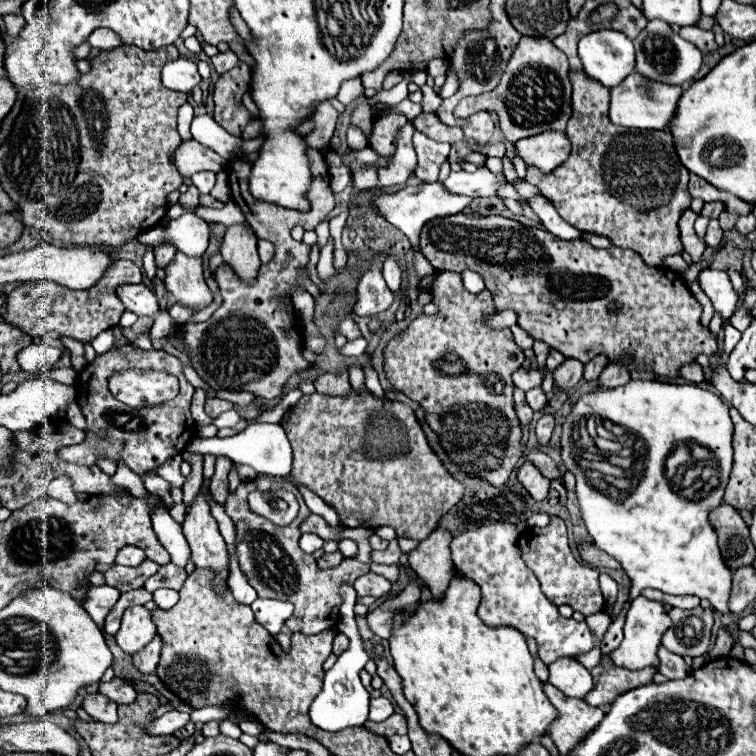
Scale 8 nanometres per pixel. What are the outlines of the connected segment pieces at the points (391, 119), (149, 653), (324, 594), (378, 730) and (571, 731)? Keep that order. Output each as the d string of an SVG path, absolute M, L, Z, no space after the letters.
M387 113L380 117L373 118L373 128L367 138L369 148L375 150L381 158L391 158L395 152L395 142L393 134L408 122L408 119L397 113Z
M157 634L141 652L133 654L133 664L141 670L141 672L155 672L157 664L159 664L159 652L161 652L161 636Z
M247 480L237 486L235 492L229 492L225 500L225 512L233 520L235 530L237 530L237 540L235 540L235 556L237 562L247 576L249 584L255 588L255 592L261 598L277 598L277 600L287 600L295 606L293 616L287 620L287 628L291 632L303 632L303 634L319 634L321 630L333 628L337 624L337 612L341 606L341 596L339 596L339 584L347 582L353 584L361 574L369 572L369 564L361 564L357 560L343 560L335 568L319 568L315 558L311 554L301 552L297 546L299 542L299 524L309 514L309 508L305 504L300 492L293 486L292 492L299 501L300 509L297 520L293 520L289 526L277 526L257 514L253 514L247 506L247 496L249 490L275 490L275 484L269 482L259 482L259 480Z
M391 714L387 720L383 722L371 722L367 720L363 724L369 732L375 732L375 734L381 734L381 736L393 736L393 734L407 734L407 720L403 714Z
M541 682L543 692L547 694L549 702L557 708L557 718L549 724L549 736L553 738L559 754L569 754L577 740L585 736L585 732L593 730L597 722L601 722L603 710L593 708L585 704L585 700L579 698L567 698L563 692L559 692L553 684Z

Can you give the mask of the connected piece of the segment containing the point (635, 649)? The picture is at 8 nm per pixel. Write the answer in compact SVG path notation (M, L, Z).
M637 596L631 602L627 616L625 616L625 628L623 628L625 638L623 638L621 646L611 652L611 660L617 666L629 668L629 670L639 670L639 668L645 668L645 666L657 666L659 664L657 662L657 648L659 648L661 636L669 628L669 624L671 624L671 620L669 620L661 602L647 600L645 596Z

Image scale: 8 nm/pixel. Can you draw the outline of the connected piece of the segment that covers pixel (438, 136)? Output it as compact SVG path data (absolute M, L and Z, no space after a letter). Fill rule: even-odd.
M421 112L415 120L413 120L413 126L415 130L423 132L425 136L429 136L431 140L435 142L447 142L447 144L455 144L457 140L461 140L463 132L461 128L451 128L451 126L445 126L437 114L427 114L427 112Z

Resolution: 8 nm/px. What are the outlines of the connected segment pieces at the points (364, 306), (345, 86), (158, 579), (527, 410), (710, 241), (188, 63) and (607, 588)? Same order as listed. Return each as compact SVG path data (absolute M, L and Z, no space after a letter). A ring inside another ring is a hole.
M377 260L373 262L371 270L367 270L359 278L357 286L357 304L355 304L355 314L357 316L375 316L383 310L387 310L393 302L393 292L387 288L383 274L381 274L383 262Z
M359 78L345 80L345 82L341 84L341 88L339 88L337 100L347 106L347 104L351 104L351 102L361 94L361 90L363 90L363 86L361 86L361 80L359 80Z
M165 564L161 566L147 582L145 582L145 590L147 592L155 592L157 588L173 588L173 590L179 590L183 586L187 578L187 572L175 564Z
M519 388L515 390L515 412L517 412L517 418L519 418L521 424L529 424L529 422L531 422L533 410L531 410L531 406L525 402L525 392L521 392Z
M711 220L709 226L707 226L707 236L705 236L707 246L713 246L713 248L719 246L721 244L721 238L723 238L723 230L721 230L719 222L717 220Z
M177 58L167 62L161 70L161 78L167 88L177 92L191 92L201 82L197 64L189 58Z
M601 574L601 592L607 600L607 604L613 604L615 598L617 598L617 582L609 576L609 574Z

